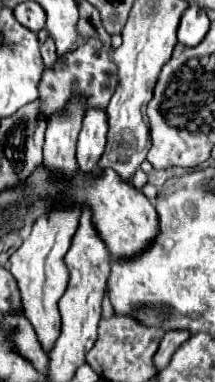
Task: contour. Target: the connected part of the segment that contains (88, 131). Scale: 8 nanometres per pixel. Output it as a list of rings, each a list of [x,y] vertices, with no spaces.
[[[88,110],[84,120],[82,120],[82,132],[78,138],[78,170],[82,174],[90,174],[96,170],[96,164],[104,152],[106,146],[106,132],[108,132],[108,122],[104,110]]]

